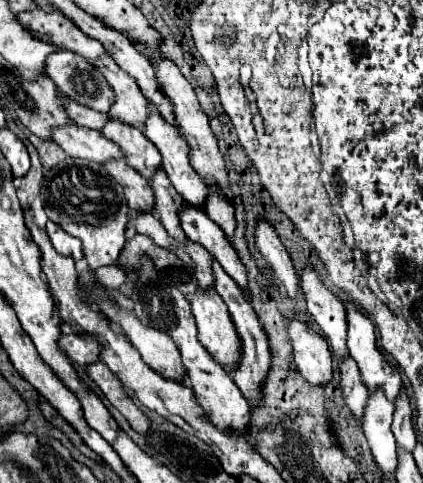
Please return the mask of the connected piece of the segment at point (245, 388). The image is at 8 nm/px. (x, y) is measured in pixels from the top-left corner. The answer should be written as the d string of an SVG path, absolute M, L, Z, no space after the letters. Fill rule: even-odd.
M214 261L214 279L216 279L216 291L218 295L224 299L224 303L228 305L230 309L230 315L232 315L232 321L236 325L236 331L240 333L240 339L244 343L244 355L240 359L240 367L238 371L234 371L234 383L238 385L238 389L242 391L242 395L246 397L246 401L250 405L262 405L262 383L264 383L264 375L268 375L270 371L270 351L268 351L268 339L262 331L262 325L258 323L258 317L256 313L252 311L252 305L250 301L246 299L246 295L240 291L240 287L236 287L236 283L232 283L232 279L228 279L228 275L222 271L220 263Z

